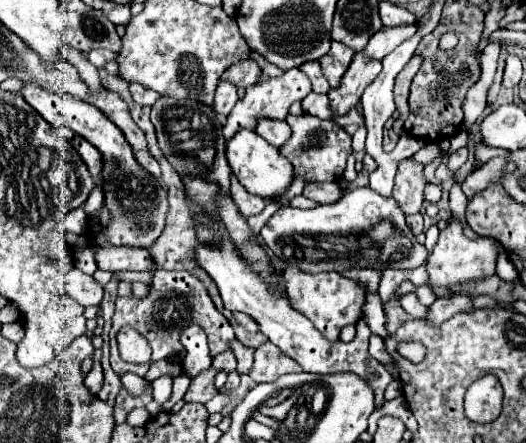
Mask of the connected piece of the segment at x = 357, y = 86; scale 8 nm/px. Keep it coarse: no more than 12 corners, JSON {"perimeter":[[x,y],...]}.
{"perimeter":[[355,53],[341,87],[329,91],[333,115],[355,107],[381,73],[381,61]]}

